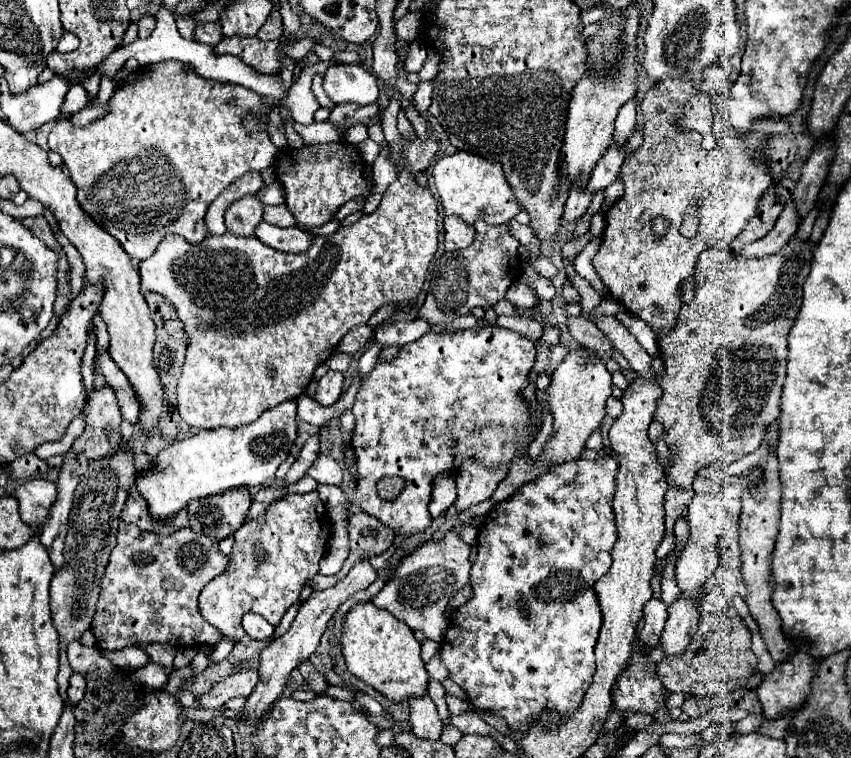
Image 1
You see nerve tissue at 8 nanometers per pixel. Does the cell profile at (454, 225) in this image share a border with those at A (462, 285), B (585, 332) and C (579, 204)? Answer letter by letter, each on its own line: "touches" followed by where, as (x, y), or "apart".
A: touches (472, 241)
B: apart
C: apart

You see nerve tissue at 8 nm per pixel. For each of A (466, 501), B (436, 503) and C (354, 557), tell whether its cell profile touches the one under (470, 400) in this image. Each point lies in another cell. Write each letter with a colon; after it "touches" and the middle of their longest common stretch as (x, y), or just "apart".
A: touches (481, 461)
B: touches (432, 488)
C: touches (377, 519)

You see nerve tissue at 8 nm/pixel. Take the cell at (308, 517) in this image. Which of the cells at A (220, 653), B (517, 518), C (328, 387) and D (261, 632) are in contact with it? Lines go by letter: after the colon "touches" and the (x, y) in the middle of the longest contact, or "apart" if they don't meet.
A: touches (228, 639)
B: apart
C: apart
D: touches (258, 613)

